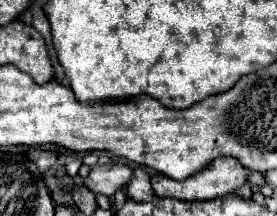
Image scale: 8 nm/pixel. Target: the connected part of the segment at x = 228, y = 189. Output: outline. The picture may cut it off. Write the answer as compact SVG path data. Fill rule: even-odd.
M217 158L209 168L189 176L189 180L173 180L163 174L151 176L155 196L177 200L213 200L235 192L245 182L247 170L233 158Z

